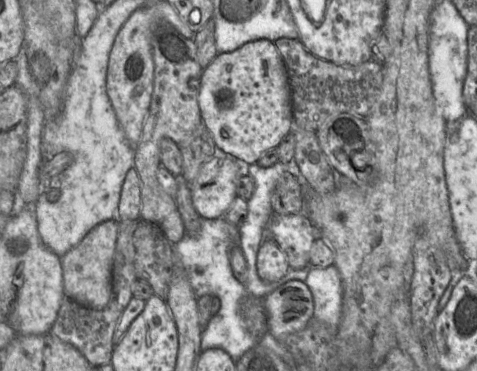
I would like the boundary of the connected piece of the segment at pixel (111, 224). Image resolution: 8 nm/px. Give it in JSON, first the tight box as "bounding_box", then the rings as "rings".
{"bounding_box":[60,219,118,309],"rings":[[[118,219],[104,221],[89,231],[79,244],[60,257],[64,297],[93,309],[102,309],[109,303],[112,295],[113,262],[118,229]]]}

